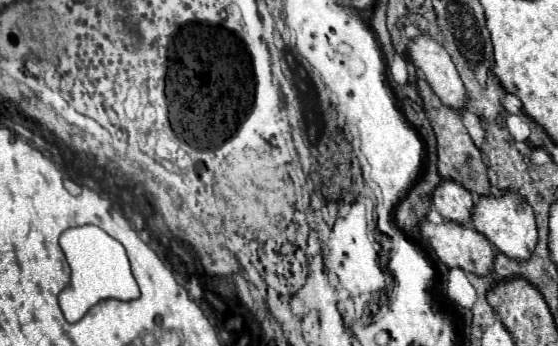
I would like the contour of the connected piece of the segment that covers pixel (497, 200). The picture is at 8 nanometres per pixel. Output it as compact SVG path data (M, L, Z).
M503 193L499 197L479 197L479 203L473 209L473 221L471 225L483 233L499 253L507 255L513 261L525 263L531 259L531 253L537 245L537 227L533 209L527 205L527 201L517 193Z

